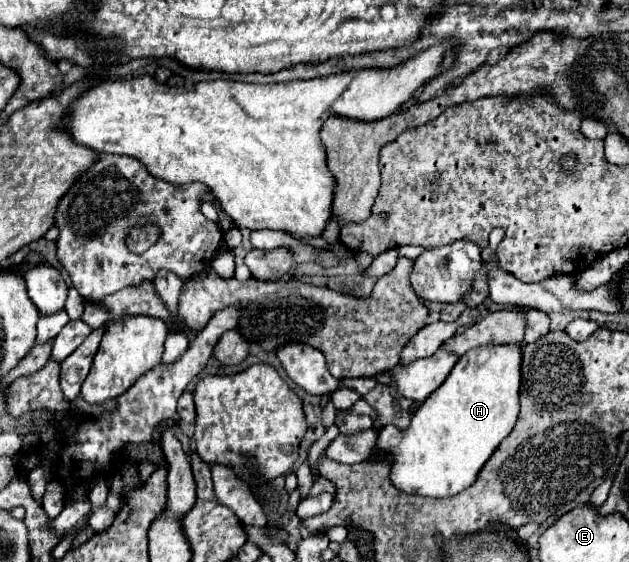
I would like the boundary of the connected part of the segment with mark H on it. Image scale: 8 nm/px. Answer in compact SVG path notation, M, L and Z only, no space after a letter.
M480 346L460 356L452 374L446 382L430 394L430 398L412 414L410 426L402 430L402 440L396 446L388 438L378 438L376 446L386 454L392 454L390 462L390 482L406 492L428 498L448 498L456 496L472 482L476 482L478 472L486 464L486 460L494 454L500 442L510 434L516 424L520 410L520 362L522 352L520 346Z

